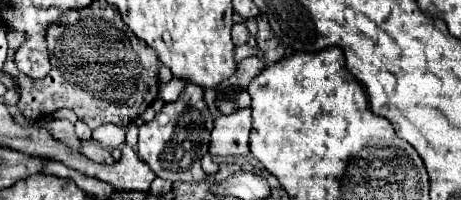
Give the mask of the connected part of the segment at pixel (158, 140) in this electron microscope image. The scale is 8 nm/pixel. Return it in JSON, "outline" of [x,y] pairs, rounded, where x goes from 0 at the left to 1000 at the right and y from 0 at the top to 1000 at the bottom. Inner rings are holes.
{"outline":[[[406,420],[380,510],[362,510],[328,610],[302,640],[302,790],[345,880],[371,910],[410,900],[432,910],[445,890],[436,790],[453,740],[453,670],[462,650],[462,580],[440,490],[440,440]]]}

